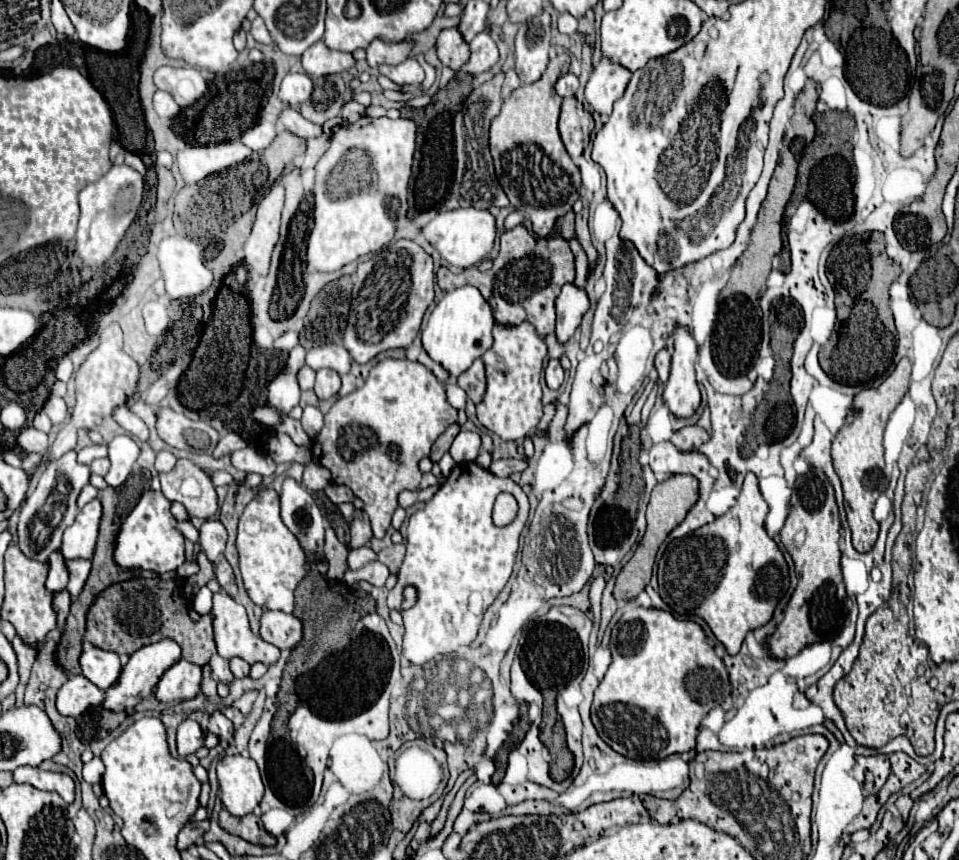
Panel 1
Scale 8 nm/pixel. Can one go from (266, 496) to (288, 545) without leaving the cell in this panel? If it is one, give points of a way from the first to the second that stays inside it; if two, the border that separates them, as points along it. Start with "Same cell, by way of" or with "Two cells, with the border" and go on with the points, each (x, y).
Same cell, by way of (278, 539)

